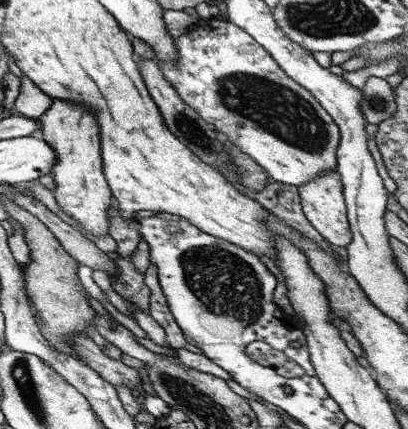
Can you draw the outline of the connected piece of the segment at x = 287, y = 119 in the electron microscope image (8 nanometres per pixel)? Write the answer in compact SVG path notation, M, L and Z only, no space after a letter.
M214 17L201 20L183 36L176 37L175 47L178 61L174 65L158 60L164 78L175 88L186 106L196 110L214 131L222 132L233 145L262 166L262 170L266 170L274 181L298 186L314 181L328 171L337 171L335 152L339 145L339 131L336 123L310 95L310 91L287 77L246 31Z

